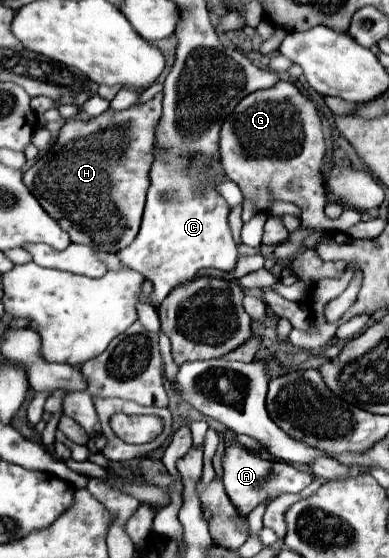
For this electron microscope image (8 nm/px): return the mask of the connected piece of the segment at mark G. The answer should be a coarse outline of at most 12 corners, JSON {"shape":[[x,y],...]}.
{"shape":[[288,81],[244,97],[220,129],[220,163],[246,199],[326,217],[318,109]]}

